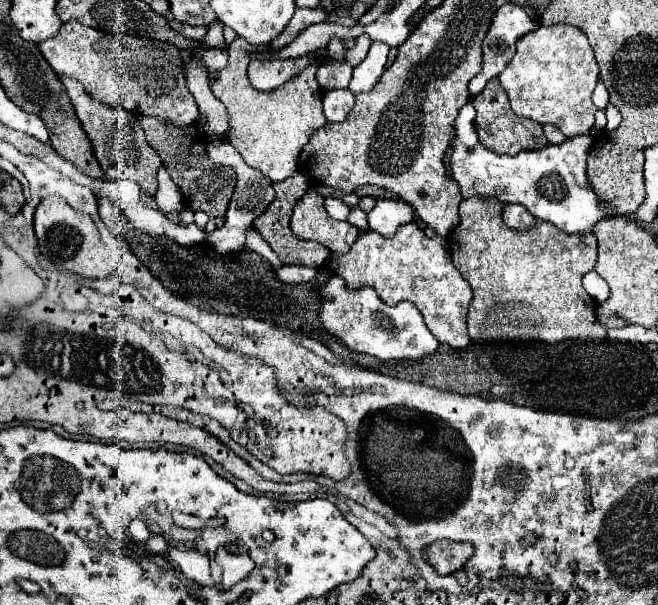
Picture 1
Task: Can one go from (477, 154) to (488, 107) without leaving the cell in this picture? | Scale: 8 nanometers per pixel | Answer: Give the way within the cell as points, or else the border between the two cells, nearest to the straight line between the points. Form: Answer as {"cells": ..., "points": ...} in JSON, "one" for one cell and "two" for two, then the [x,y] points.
{"cells":"two","points":[[472,100],[477,112],[474,126],[478,138],[492,152],[501,155],[516,155],[526,150],[539,150],[549,143]]}

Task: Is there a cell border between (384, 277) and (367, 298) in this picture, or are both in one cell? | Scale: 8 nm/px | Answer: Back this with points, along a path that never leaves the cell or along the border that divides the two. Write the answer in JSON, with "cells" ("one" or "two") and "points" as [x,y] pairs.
{"cells":"two","points":[[345,282],[347,287],[351,289],[365,285],[375,288],[378,296],[390,306],[395,306],[400,302]]}

